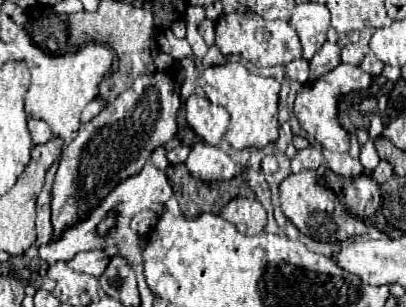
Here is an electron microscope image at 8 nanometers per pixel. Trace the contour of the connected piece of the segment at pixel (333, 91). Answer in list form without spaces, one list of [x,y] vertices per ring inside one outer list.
[[[340,64],[336,66],[332,72],[328,72],[326,76],[318,78],[314,84],[306,86],[296,102],[294,102],[294,114],[296,118],[300,120],[300,126],[320,144],[323,150],[323,154],[326,158],[327,167],[334,172],[334,166],[330,166],[330,154],[328,152],[334,152],[334,154],[344,154],[348,152],[350,147],[349,133],[342,128],[338,121],[338,114],[336,114],[336,102],[338,102],[338,96],[344,94],[344,92],[352,92],[352,90],[362,90],[362,88],[368,88],[372,84],[372,76],[366,74],[360,66],[348,66],[348,64]]]

